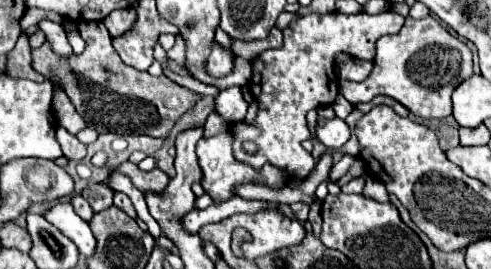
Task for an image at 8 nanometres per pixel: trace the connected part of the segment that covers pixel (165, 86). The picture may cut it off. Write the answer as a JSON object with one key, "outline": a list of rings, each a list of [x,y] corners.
{"outline":[[[82,22],[82,38],[86,42],[84,52],[72,54],[68,62],[60,62],[60,58],[52,54],[52,46],[44,42],[40,48],[32,50],[32,66],[46,78],[48,70],[56,70],[56,74],[60,74],[64,92],[88,128],[96,132],[152,134],[156,138],[168,138],[176,120],[200,100],[196,92],[176,84],[168,76],[152,76],[126,66],[114,50],[112,38],[102,22]]]}

